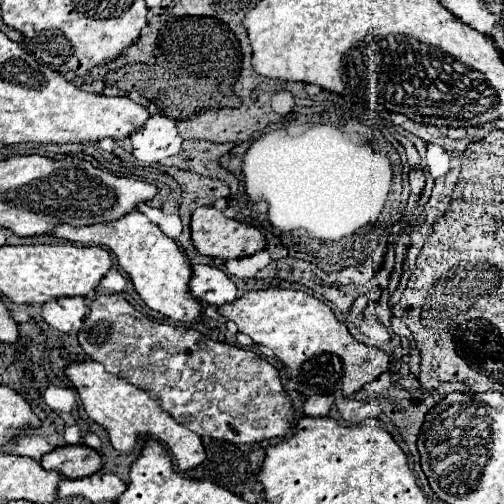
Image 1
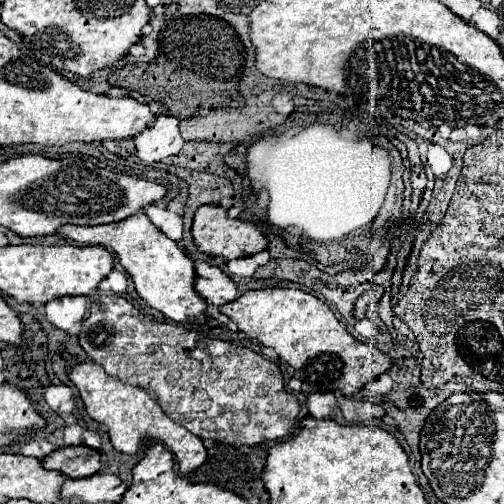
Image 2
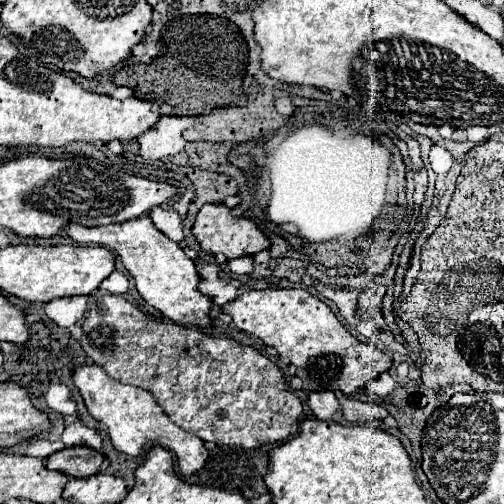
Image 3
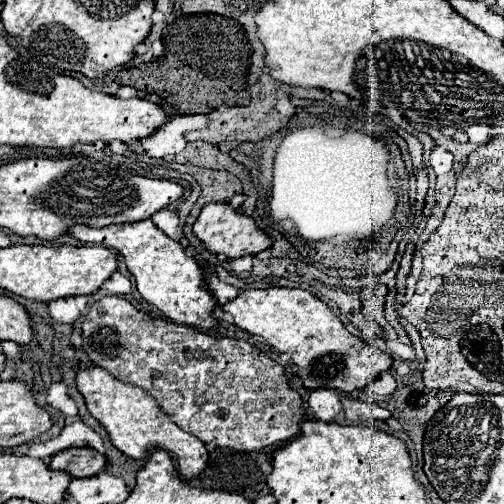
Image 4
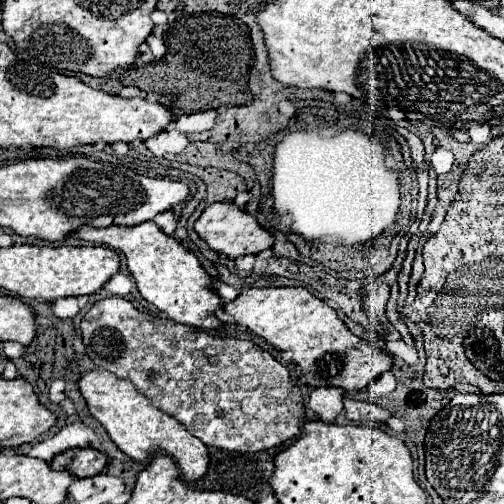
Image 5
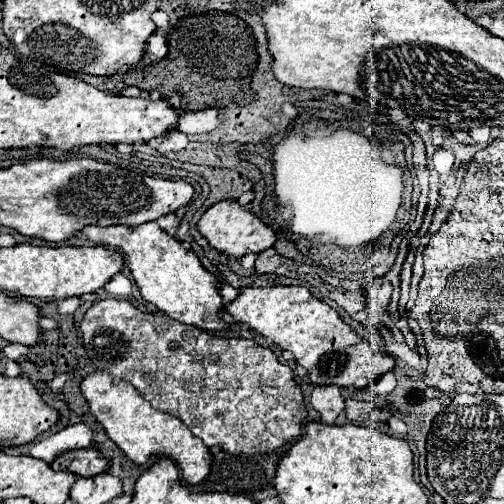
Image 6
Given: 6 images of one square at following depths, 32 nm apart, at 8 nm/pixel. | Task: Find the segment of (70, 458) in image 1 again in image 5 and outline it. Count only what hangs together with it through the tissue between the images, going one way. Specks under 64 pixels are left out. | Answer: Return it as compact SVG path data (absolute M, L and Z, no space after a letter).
M72 448L58 454L50 466L54 470L68 470L78 478L86 478L104 472L106 456L94 448Z

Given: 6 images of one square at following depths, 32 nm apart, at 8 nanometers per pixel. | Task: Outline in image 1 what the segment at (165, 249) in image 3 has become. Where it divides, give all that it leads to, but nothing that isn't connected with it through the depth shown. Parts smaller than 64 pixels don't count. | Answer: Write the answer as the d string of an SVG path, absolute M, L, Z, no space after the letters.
M130 212L128 216L108 224L92 224L80 228L62 224L52 234L64 240L78 242L82 246L104 246L112 250L118 258L118 264L132 278L136 292L152 310L168 316L174 322L196 324L202 320L202 302L190 290L192 264L188 262L180 246L172 238L168 238L156 224L152 224L142 212Z

